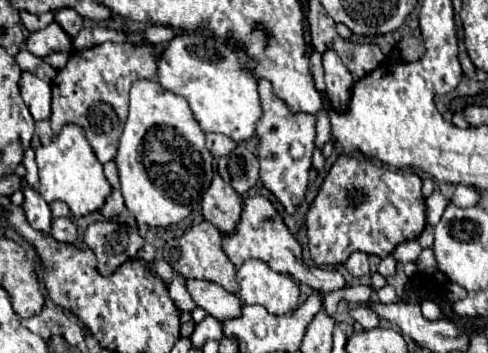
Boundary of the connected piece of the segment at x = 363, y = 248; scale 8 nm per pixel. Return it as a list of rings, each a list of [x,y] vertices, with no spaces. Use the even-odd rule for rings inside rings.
[[[347,154],[329,170],[317,198],[307,212],[307,236],[311,258],[321,266],[343,264],[353,252],[375,254],[379,258],[389,256],[397,244],[405,240],[415,240],[425,228],[425,198],[421,194],[421,178],[413,172],[399,172],[387,166],[375,166],[373,162],[363,162],[349,158]]]

